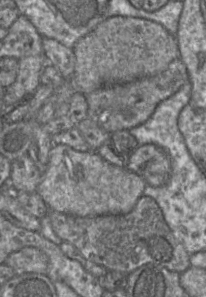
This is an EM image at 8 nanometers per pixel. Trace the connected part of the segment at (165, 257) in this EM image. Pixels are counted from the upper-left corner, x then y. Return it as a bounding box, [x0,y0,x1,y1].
[49,195,190,274]

